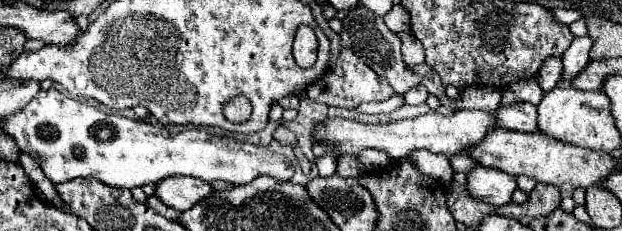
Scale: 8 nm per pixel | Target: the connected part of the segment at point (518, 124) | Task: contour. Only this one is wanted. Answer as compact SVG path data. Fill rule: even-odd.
M516 102L510 106L500 106L496 110L498 122L508 130L518 132L538 132L538 108L528 102Z

